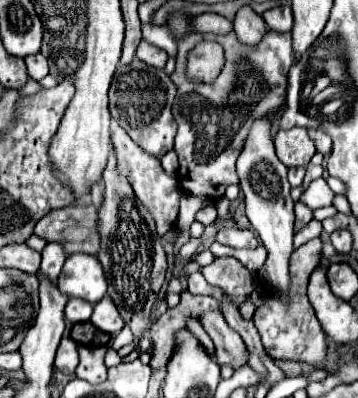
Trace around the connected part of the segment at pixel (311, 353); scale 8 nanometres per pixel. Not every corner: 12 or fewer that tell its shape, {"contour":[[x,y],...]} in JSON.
{"contour":[[321,239],[293,251],[287,297],[271,293],[255,327],[273,359],[325,367],[327,341],[307,299]]}

